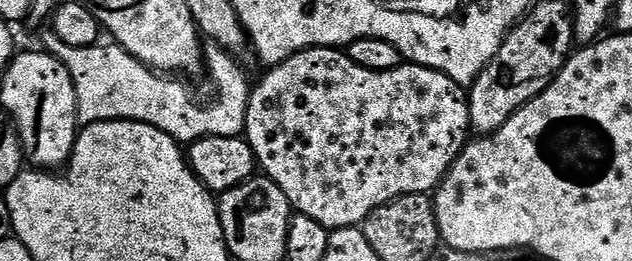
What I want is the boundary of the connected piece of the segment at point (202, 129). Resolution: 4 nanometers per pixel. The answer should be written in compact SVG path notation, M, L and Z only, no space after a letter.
M51 30L45 31L43 51L57 56L66 66L74 82L76 95L76 118L81 125L97 124L103 120L133 120L154 126L182 146L191 146L197 140L211 136L236 138L244 131L249 89L240 88L240 68L235 64L233 53L216 50L206 60L207 71L212 71L216 83L216 101L203 104L183 84L183 79L161 74L155 68L148 68L138 58L119 46L112 48L71 48Z

